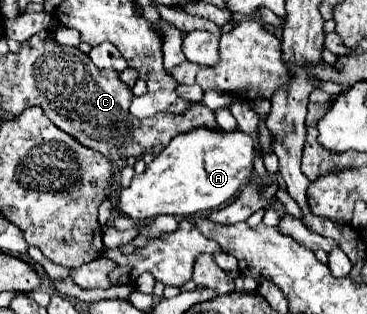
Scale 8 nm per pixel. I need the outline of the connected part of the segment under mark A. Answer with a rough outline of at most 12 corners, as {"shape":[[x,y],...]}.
{"shape":[[193,128],[121,190],[133,220],[217,210],[263,146]]}

